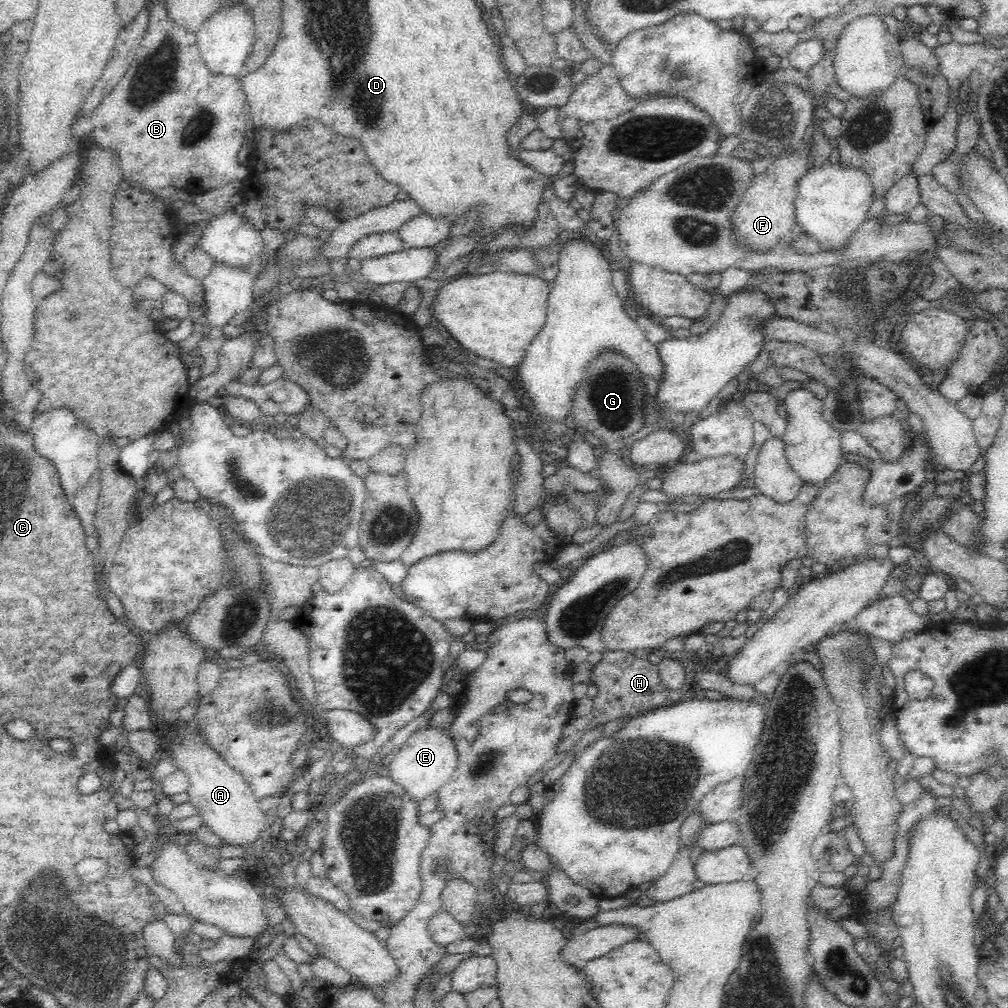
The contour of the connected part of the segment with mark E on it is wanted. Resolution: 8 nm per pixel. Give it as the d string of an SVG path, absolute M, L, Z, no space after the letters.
M420 728L418 732L412 734L412 737L408 738L402 748L391 754L389 778L402 787L402 790L406 791L406 795L416 803L436 794L444 786L449 776L454 773L458 756L454 741L450 738L449 732L446 730Z

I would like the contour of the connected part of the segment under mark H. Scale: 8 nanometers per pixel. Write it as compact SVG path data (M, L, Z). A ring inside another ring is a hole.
M604 650L600 661L592 664L591 683L598 689L598 694L593 699L593 710L582 718L571 718L569 720L558 742L557 754L565 753L587 732L602 726L604 723L644 713L650 708L656 709L666 706L670 691L662 685L658 665L648 661L642 654L639 658L639 654L626 652L625 650Z

